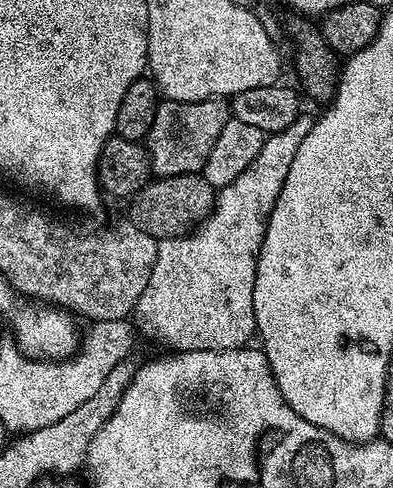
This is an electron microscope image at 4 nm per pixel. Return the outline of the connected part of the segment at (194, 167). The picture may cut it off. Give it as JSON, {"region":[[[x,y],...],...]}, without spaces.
{"region":[[[224,98],[204,99],[194,103],[180,103],[165,99],[158,102],[155,122],[143,141],[149,152],[149,165],[157,177],[167,175],[195,175],[204,168],[211,145],[223,133],[223,125],[231,118],[231,107]]]}

